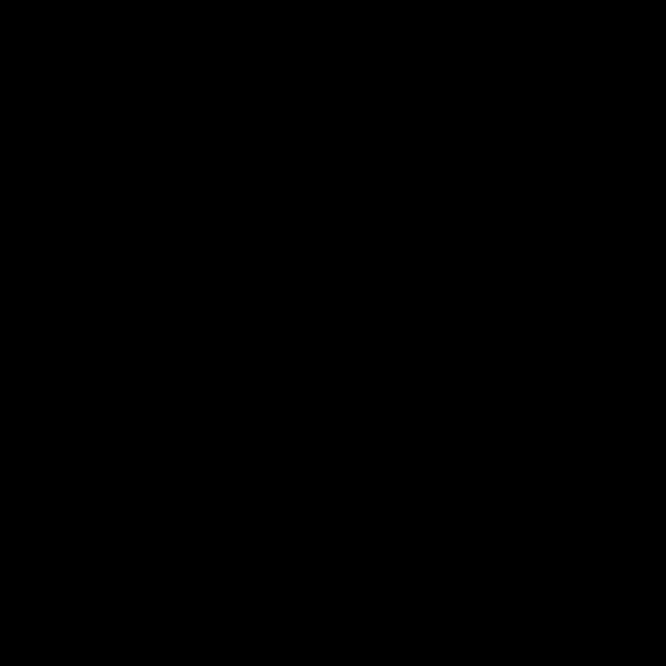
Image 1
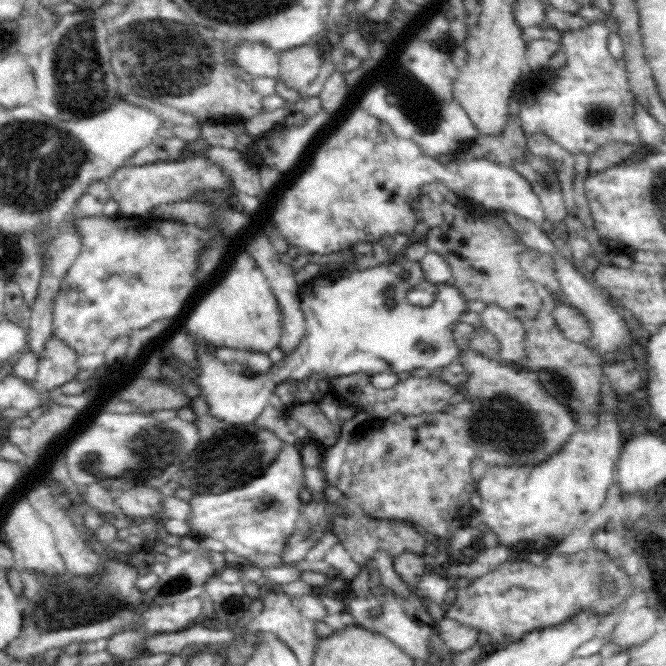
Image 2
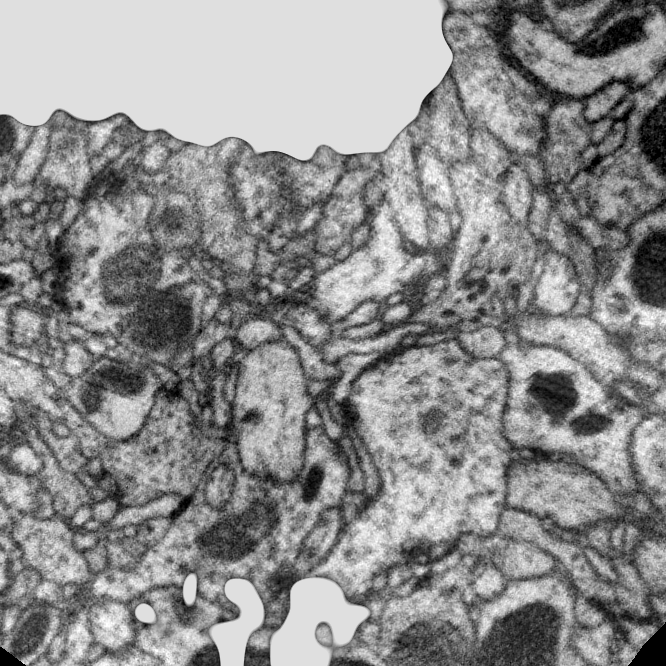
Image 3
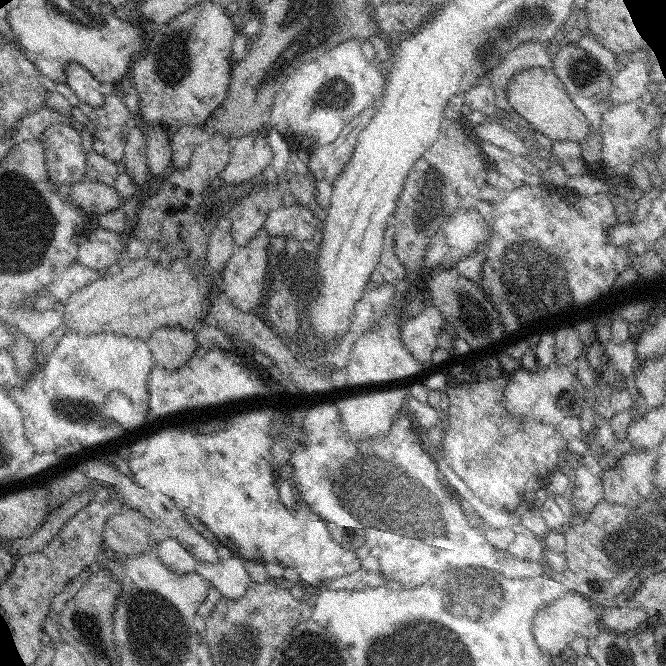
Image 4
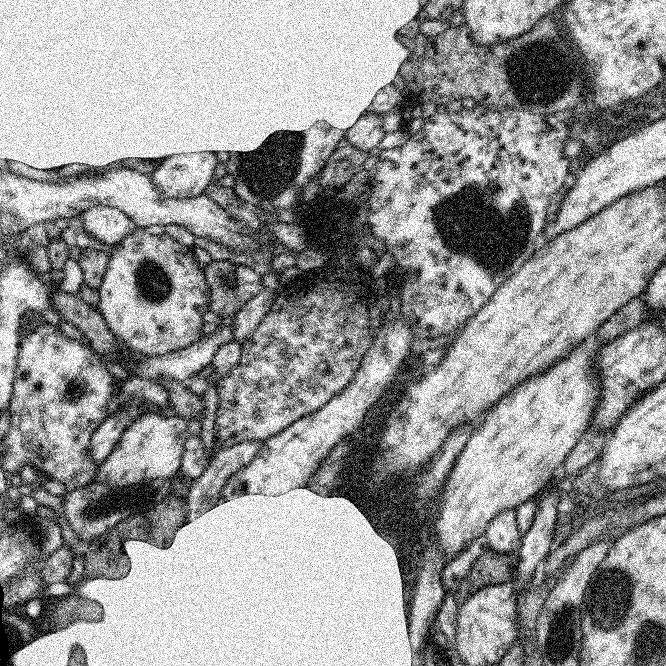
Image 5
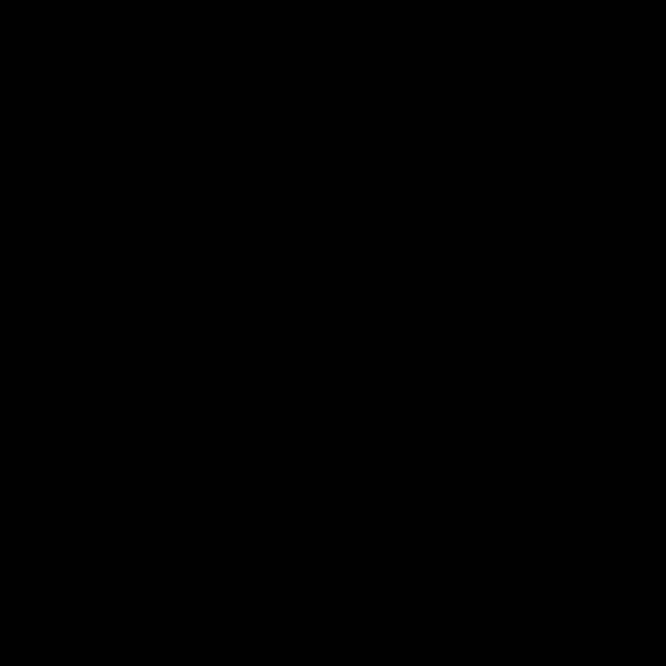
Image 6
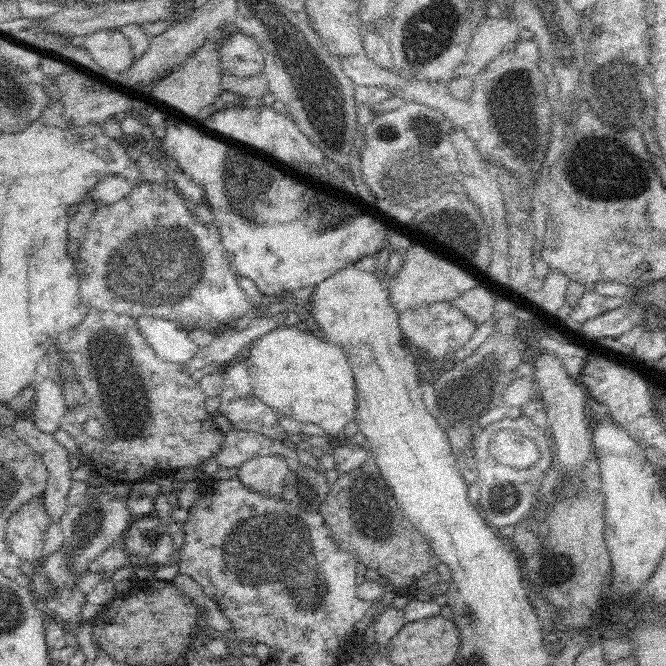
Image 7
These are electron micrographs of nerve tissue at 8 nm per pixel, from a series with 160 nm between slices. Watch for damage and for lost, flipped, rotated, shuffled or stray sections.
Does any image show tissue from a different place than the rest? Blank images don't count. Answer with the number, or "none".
5

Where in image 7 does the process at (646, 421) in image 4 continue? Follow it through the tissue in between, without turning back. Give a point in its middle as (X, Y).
(56, 457)

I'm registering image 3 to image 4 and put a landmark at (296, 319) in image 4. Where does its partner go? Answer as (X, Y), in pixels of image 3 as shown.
(353, 313)

